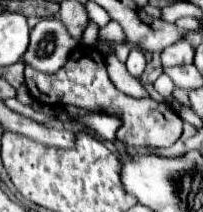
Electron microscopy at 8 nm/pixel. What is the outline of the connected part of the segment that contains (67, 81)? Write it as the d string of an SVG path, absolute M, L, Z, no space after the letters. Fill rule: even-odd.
M89 48L81 58L69 58L67 64L55 74L41 74L31 66L25 68L25 84L33 98L45 106L77 106L83 110L97 110L115 114L123 120L123 126L117 132L117 140L131 148L169 148L183 132L181 118L161 102L153 98L131 98L119 92L107 76L105 58L101 52ZM95 52L95 56L93 56Z

